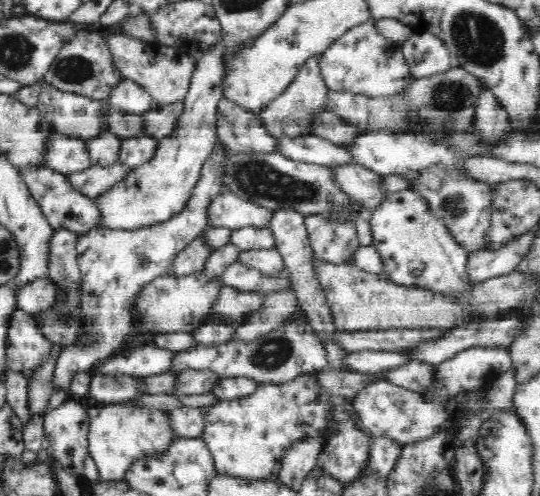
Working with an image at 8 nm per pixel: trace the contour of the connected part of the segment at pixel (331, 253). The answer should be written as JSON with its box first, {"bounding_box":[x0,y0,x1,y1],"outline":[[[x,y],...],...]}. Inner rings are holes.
{"bounding_box":[304,216,360,264],"outline":[[[324,216],[304,218],[310,247],[318,262],[349,264],[355,262],[360,244],[352,224],[330,221]]]}

